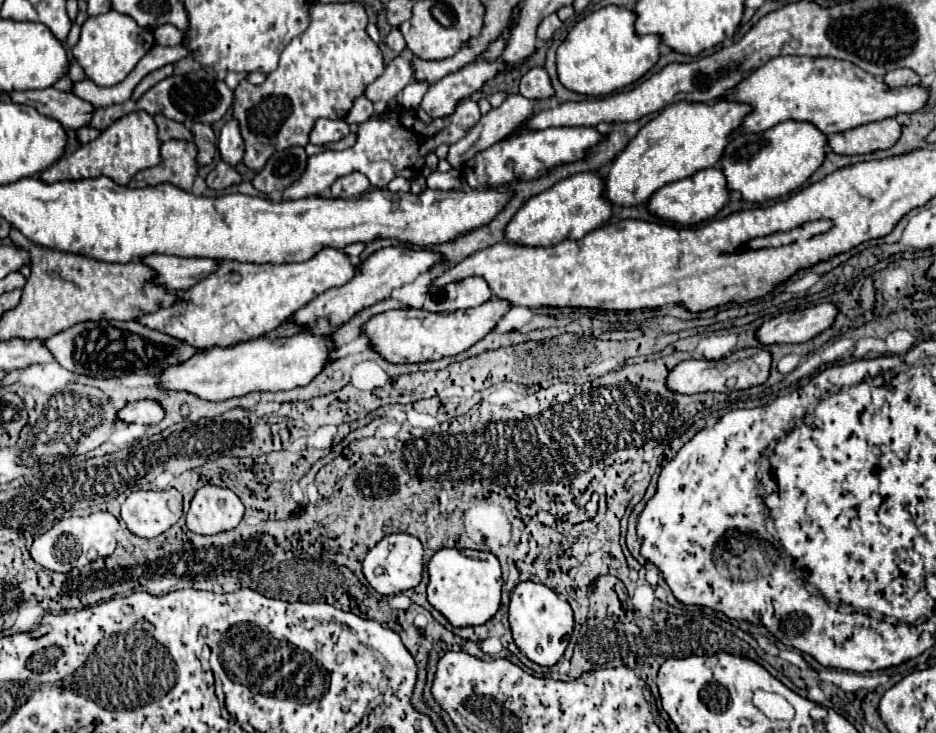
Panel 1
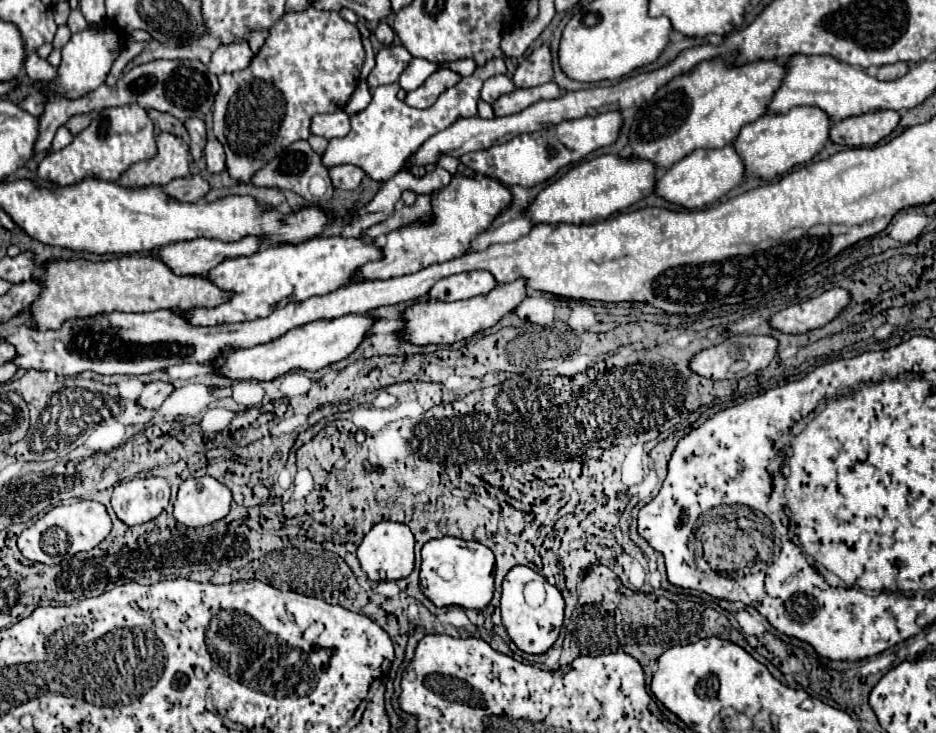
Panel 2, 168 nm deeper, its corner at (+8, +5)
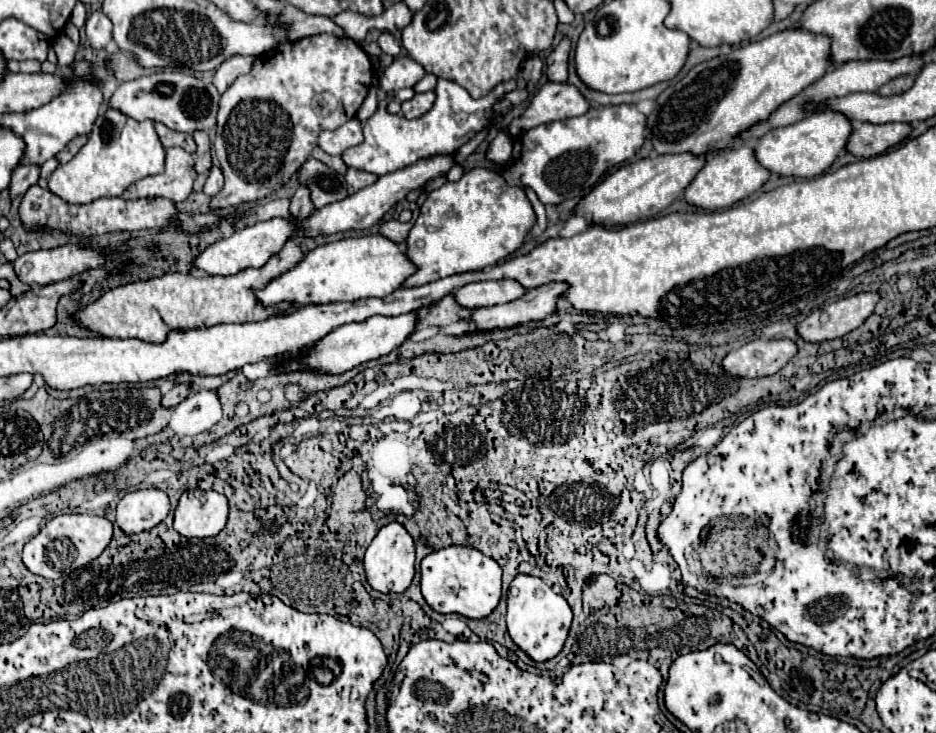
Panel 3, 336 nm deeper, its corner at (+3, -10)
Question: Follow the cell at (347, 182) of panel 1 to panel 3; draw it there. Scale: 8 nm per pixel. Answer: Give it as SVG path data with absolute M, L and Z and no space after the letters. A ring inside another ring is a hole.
M348 169L346 173L346 185L348 185L348 195L358 193L364 187L370 187L372 183L376 183L376 175L366 173L366 171L358 171L358 169Z

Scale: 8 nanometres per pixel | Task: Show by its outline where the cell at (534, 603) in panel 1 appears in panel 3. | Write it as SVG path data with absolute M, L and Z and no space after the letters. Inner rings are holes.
M516 575L507 594L506 625L512 641L536 663L556 657L568 637L572 609L566 599L554 593L542 579L532 575Z

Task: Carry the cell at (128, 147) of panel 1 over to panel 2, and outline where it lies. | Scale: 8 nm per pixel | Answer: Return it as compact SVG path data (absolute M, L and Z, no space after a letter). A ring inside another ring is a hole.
M137 104L111 106L111 108L103 108L99 116L93 118L93 122L73 138L69 146L65 146L59 152L47 154L41 160L37 174L41 180L59 186L71 186L89 176L95 176L97 180L105 180L105 182L117 182L119 176L131 164L149 160L155 154L157 148L155 148L153 122L149 120L147 112Z

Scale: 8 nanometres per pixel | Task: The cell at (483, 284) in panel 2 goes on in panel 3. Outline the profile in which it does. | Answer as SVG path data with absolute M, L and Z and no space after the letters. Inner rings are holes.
M508 279L478 281L478 283L468 283L458 291L454 291L454 299L464 309L478 309L478 307L492 307L514 301L524 293L526 289L516 281L508 281Z

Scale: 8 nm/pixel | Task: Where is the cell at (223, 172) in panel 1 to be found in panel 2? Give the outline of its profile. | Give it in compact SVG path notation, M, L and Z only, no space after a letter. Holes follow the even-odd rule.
M195 174L187 178L175 178L169 184L161 186L161 190L177 202L199 202L207 194L209 184L199 174Z

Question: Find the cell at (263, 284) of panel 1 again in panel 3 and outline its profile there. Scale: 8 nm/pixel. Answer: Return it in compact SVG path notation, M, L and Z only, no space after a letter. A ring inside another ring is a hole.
M382 235L350 237L350 239L340 239L316 247L296 267L268 281L264 289L254 289L254 295L264 307L272 307L282 301L300 307L300 305L314 305L314 303L386 297L392 291L396 291L406 281L406 277L410 277L414 271L416 267L390 239Z

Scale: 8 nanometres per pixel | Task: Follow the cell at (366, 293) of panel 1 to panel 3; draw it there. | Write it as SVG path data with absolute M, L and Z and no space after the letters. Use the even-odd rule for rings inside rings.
M480 167L472 169L464 173L458 183L444 183L440 189L430 191L426 203L420 207L420 217L416 219L406 239L406 257L416 265L416 273L410 275L402 285L420 287L448 275L490 267L506 259L508 255L512 255L522 245L522 241L526 239L534 223L536 223L536 215L532 211L526 193L520 187L510 187L500 177L498 171L488 171Z

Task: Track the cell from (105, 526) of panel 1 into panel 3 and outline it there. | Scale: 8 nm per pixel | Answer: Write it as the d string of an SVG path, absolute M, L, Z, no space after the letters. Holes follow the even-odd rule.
M56 515L48 521L42 531L32 537L22 551L24 565L40 577L60 579L66 571L74 571L94 561L112 541L112 523L98 515Z

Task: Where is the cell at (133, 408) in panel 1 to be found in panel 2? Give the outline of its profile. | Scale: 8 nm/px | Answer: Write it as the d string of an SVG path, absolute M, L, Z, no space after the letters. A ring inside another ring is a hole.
M151 382L143 388L143 392L139 396L139 404L143 408L157 410L163 404L163 400L169 396L169 392L173 392L173 384L169 384L169 382Z

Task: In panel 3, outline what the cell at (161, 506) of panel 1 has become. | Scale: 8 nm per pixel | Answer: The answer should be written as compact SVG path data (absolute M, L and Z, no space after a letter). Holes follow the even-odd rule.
M144 489L128 493L120 499L116 509L116 523L126 535L150 531L166 519L170 499L160 489Z

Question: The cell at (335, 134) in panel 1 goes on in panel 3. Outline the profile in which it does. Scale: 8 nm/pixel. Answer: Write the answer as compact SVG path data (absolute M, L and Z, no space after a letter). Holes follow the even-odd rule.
M358 119L346 121L342 127L334 131L322 131L318 137L318 145L328 153L328 155L342 155L346 149L362 143L362 127Z

